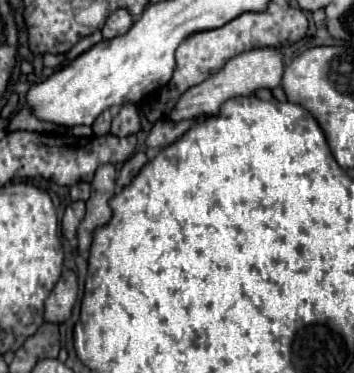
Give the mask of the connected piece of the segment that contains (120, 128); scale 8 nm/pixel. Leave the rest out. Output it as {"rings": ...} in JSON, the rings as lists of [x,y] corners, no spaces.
{"rings":[[[125,104],[121,112],[113,118],[111,134],[113,136],[131,136],[139,130],[139,114],[135,104]]]}

